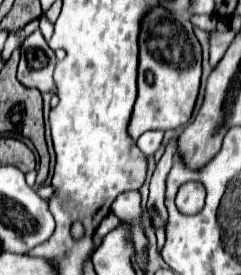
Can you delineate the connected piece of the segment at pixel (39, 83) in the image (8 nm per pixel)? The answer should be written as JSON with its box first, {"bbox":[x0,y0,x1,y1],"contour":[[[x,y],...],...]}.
{"bbox":[17,31,55,93],"contour":[[[41,31],[31,33],[21,47],[21,61],[19,61],[19,73],[17,79],[25,87],[39,89],[41,93],[55,93],[55,81],[53,81],[53,69],[55,69],[55,53],[43,39]]]}

